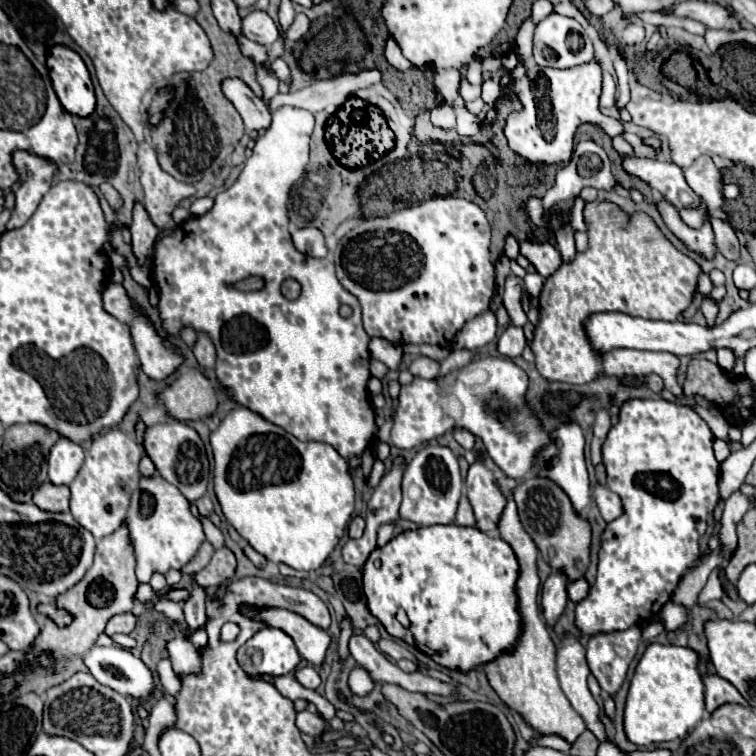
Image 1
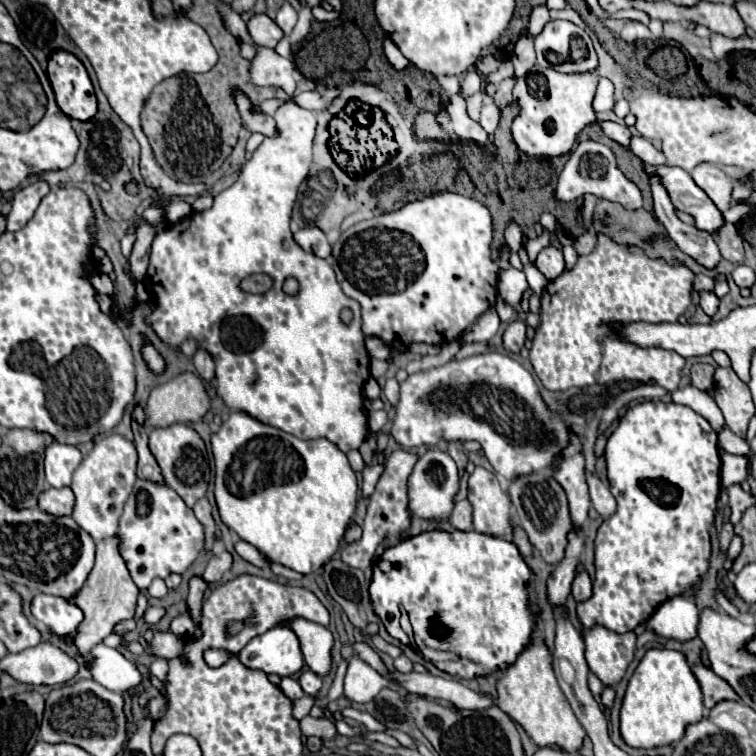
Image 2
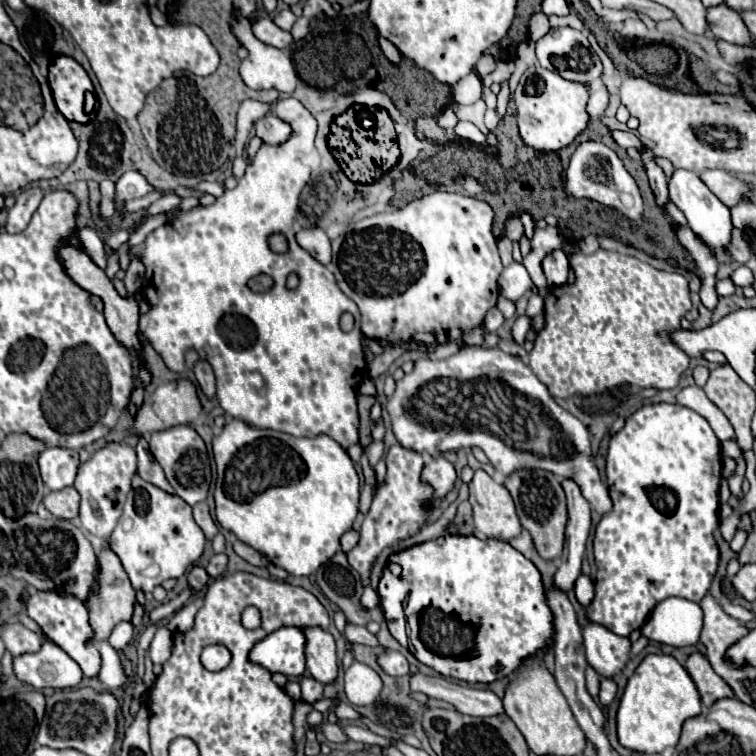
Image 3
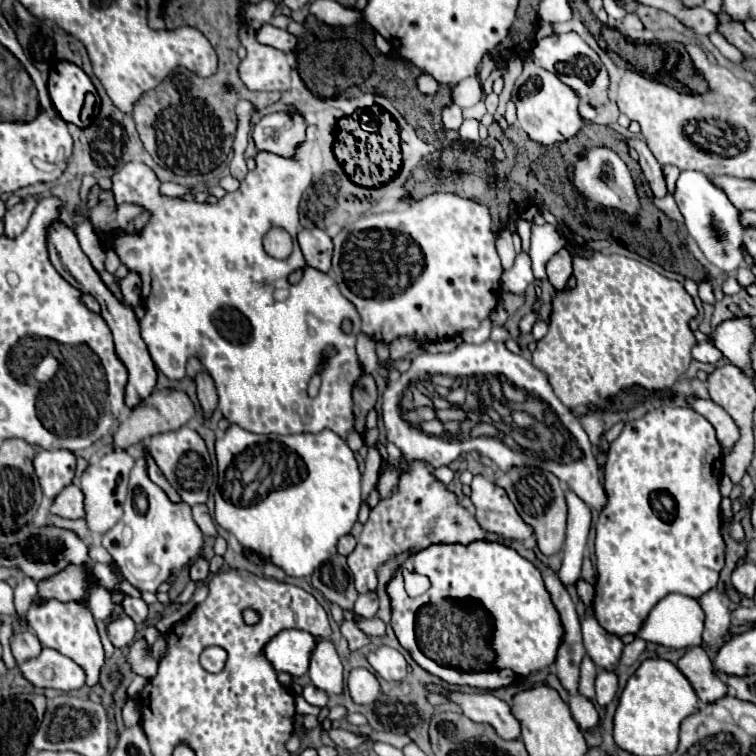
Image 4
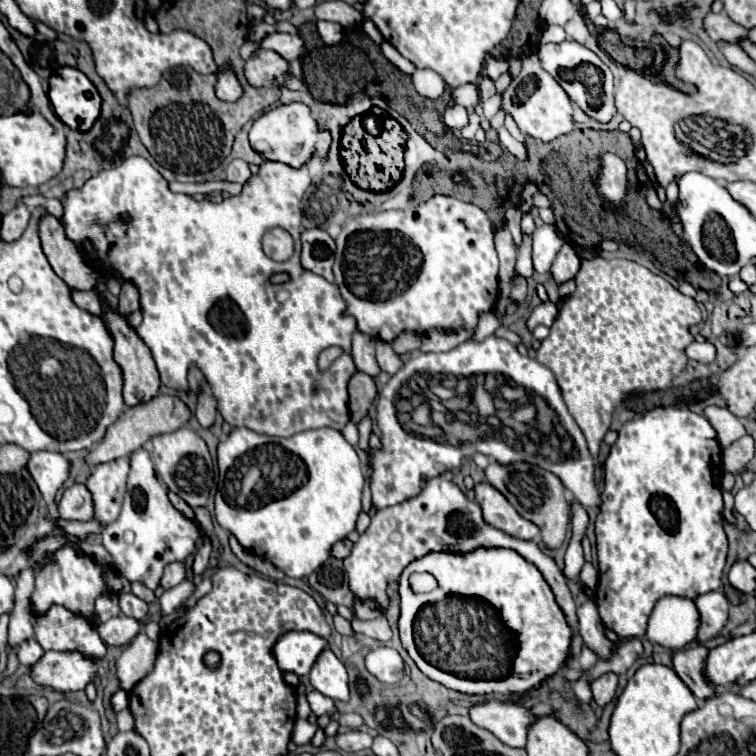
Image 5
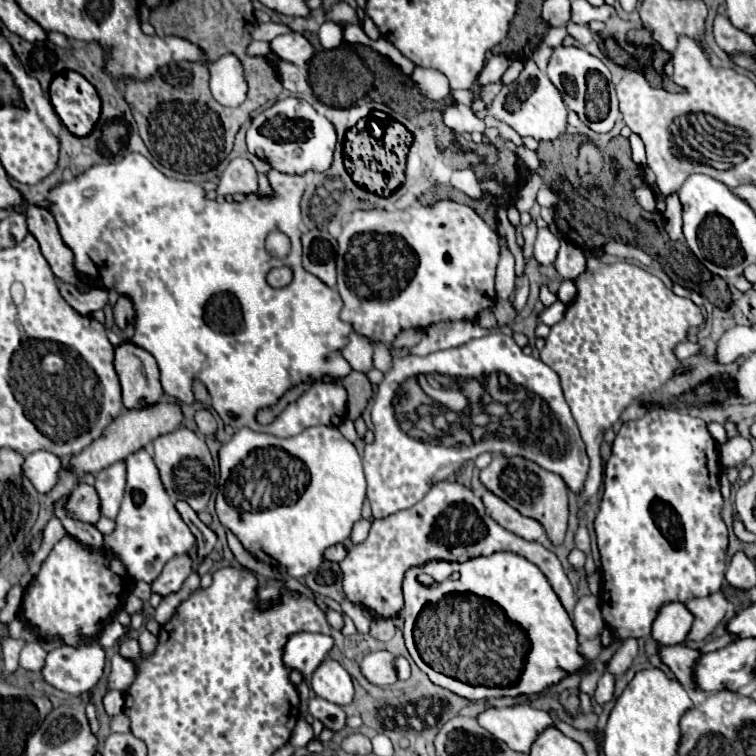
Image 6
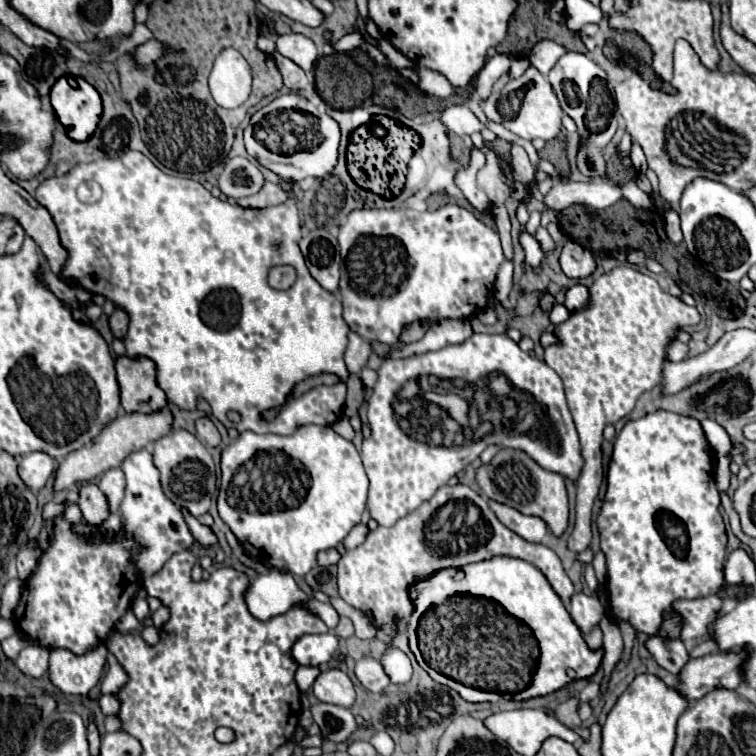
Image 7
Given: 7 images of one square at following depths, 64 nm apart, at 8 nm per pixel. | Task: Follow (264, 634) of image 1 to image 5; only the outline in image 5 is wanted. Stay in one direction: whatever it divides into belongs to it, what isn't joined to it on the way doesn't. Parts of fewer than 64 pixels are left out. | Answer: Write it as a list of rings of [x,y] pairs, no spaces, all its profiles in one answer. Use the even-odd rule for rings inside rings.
[[[288,632],[276,642],[274,656],[284,672],[306,676],[326,648],[328,640],[312,632]]]

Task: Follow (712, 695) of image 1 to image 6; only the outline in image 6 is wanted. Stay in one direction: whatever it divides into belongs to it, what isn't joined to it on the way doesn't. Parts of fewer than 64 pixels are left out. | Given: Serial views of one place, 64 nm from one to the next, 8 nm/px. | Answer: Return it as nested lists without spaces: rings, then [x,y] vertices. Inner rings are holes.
[[[674,644],[674,646],[660,646],[658,654],[660,654],[660,660],[672,670],[676,680],[684,688],[692,688],[692,664],[700,656],[700,652],[684,644]]]

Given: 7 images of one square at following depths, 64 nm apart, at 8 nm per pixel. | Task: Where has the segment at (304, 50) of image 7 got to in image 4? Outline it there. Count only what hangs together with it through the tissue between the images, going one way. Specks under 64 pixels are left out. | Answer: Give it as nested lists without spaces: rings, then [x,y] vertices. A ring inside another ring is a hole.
[[[264,24],[264,26],[258,30],[256,38],[258,38],[260,44],[264,44],[264,46],[272,46],[272,48],[282,50],[282,52],[286,52],[286,54],[292,54],[294,48],[296,48],[296,44],[298,44],[296,36],[288,34],[286,30],[274,28],[274,26],[270,26],[270,24]]]

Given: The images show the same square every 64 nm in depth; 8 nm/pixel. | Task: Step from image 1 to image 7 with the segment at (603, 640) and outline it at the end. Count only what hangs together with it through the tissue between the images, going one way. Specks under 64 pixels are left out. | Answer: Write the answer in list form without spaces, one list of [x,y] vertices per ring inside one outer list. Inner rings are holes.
[[[576,592],[570,602],[570,616],[574,624],[582,630],[582,634],[588,634],[604,616],[602,604],[594,596],[586,596],[582,592]]]

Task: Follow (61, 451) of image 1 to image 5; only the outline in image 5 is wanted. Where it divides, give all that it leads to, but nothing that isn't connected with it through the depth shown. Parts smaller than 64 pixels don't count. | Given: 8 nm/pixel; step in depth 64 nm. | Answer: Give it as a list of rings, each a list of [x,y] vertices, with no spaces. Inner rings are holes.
[[[34,452],[28,460],[28,472],[32,474],[34,482],[38,484],[46,504],[48,504],[49,517],[57,520],[60,516],[55,503],[56,490],[68,478],[68,462],[58,452]]]

